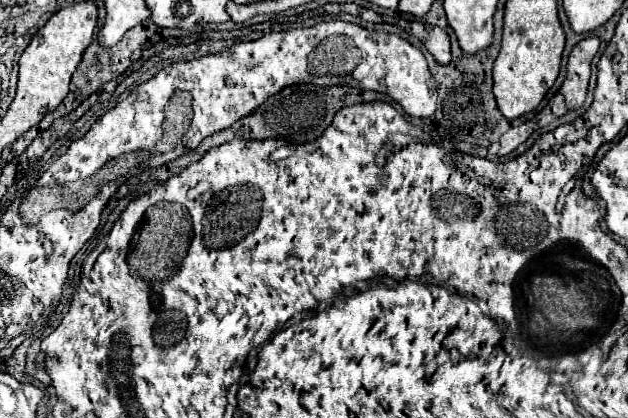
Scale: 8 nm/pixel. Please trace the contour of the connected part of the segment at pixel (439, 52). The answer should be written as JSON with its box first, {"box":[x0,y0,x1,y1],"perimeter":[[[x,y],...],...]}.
{"box":[421,26,451,64],"perimeter":[[[439,26],[433,28],[425,28],[421,42],[425,44],[425,48],[433,54],[433,58],[439,64],[449,64],[451,62],[451,50],[449,50],[449,36],[445,30],[441,30]]]}

